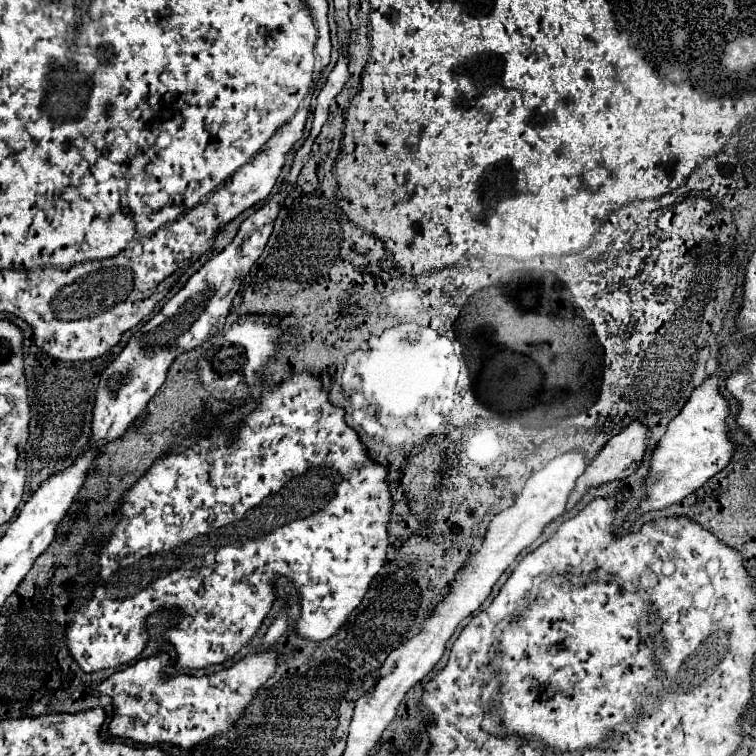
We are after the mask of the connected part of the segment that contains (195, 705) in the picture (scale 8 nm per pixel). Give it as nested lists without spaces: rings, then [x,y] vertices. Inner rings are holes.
[[[281,615],[269,627],[265,635],[267,645],[257,655],[247,655],[233,667],[215,675],[177,675],[165,679],[163,671],[169,665],[169,657],[165,653],[149,659],[139,659],[135,665],[113,673],[97,687],[97,693],[107,693],[113,697],[115,717],[109,725],[109,733],[145,745],[175,743],[187,751],[199,741],[217,735],[219,731],[229,731],[233,721],[237,721],[239,713],[243,713],[243,709],[253,699],[255,691],[275,673],[277,653],[271,649],[271,645],[285,631],[287,619]]]

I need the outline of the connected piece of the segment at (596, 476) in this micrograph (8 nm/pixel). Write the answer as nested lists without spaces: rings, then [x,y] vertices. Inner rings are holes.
[[[639,421],[631,423],[631,425],[629,425],[627,429],[623,429],[619,435],[615,435],[615,437],[613,437],[613,439],[611,439],[611,441],[609,441],[609,443],[595,455],[595,459],[587,465],[585,473],[577,479],[577,485],[573,487],[573,493],[569,495],[567,511],[573,509],[573,507],[581,501],[581,497],[583,497],[591,487],[605,485],[605,483],[613,481],[613,479],[621,481],[621,479],[629,477],[633,471],[637,471],[637,467],[639,467],[639,463],[641,463],[641,459],[643,459],[643,455],[645,455],[647,435],[649,435],[649,429],[647,429],[645,425],[641,425]]]

